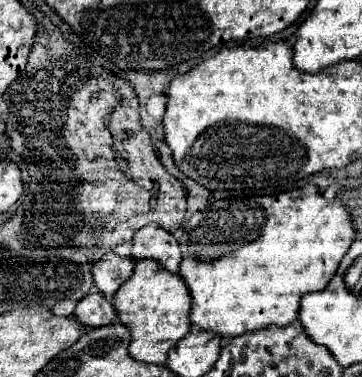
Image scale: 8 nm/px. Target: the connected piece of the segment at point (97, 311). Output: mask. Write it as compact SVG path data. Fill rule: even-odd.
M89 292L83 300L79 300L77 308L73 310L73 316L77 322L81 322L87 328L109 326L117 318L113 316L111 300L101 296L99 292Z

